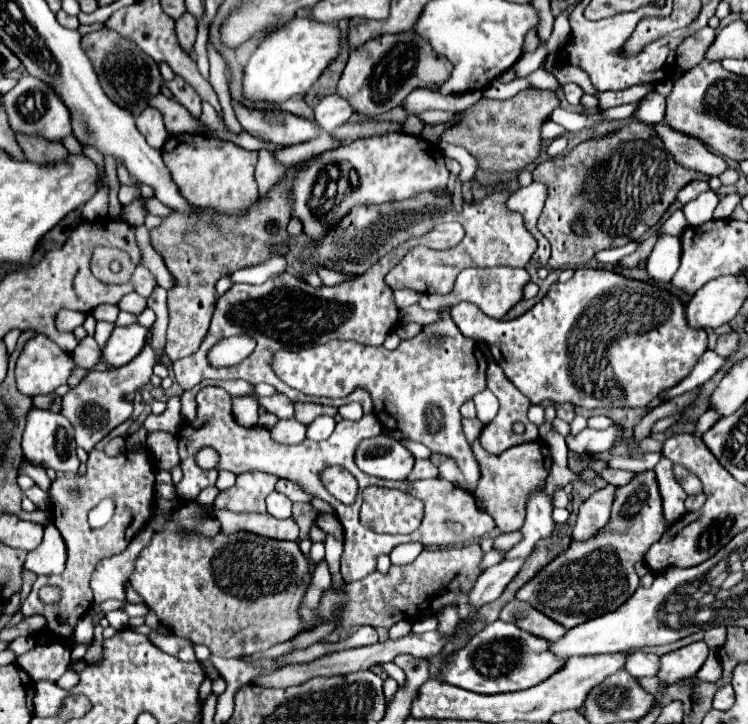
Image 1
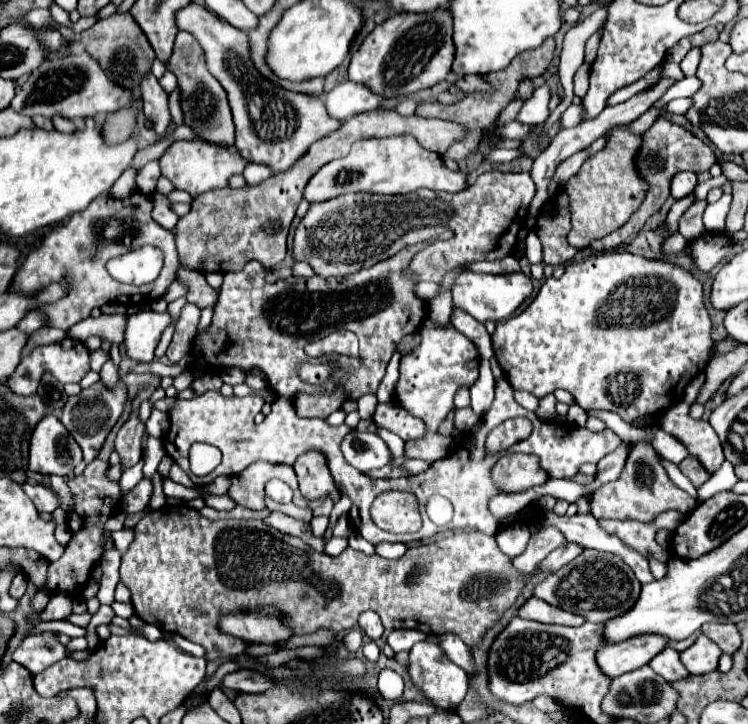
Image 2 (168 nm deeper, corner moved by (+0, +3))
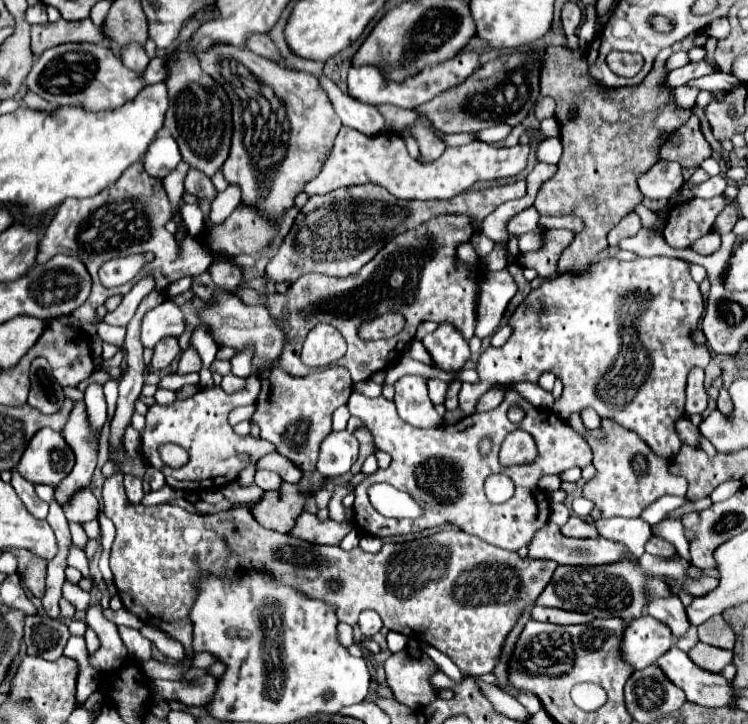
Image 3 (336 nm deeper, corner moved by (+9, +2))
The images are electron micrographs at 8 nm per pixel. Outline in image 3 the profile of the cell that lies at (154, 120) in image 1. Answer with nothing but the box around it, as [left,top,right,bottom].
[122,44,150,74]

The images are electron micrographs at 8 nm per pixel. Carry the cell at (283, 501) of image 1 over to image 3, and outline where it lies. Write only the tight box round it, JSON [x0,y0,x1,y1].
[256,470,282,492]

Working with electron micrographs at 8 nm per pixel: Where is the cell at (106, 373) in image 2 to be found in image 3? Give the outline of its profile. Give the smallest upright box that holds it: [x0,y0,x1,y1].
[86,384,106,430]

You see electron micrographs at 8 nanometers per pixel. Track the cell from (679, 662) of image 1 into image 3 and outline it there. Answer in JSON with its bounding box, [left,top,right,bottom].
[688,642,732,672]

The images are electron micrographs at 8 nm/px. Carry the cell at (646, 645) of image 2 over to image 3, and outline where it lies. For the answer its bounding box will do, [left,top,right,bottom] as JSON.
[622,616,672,668]

